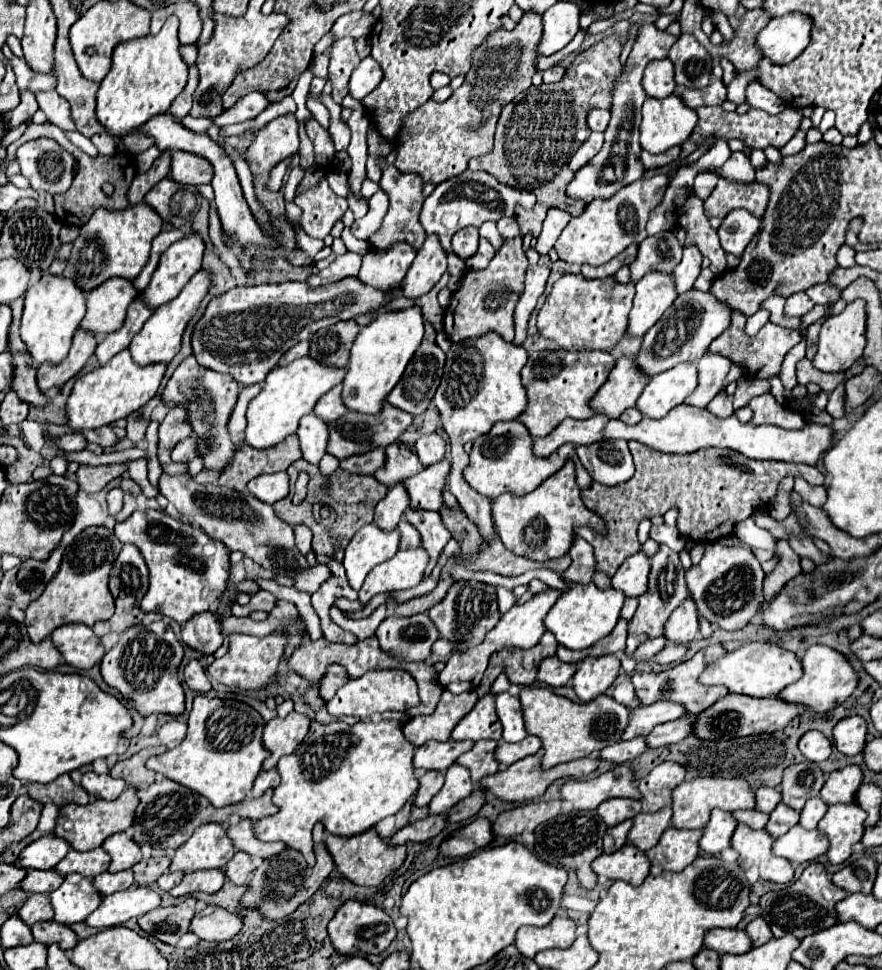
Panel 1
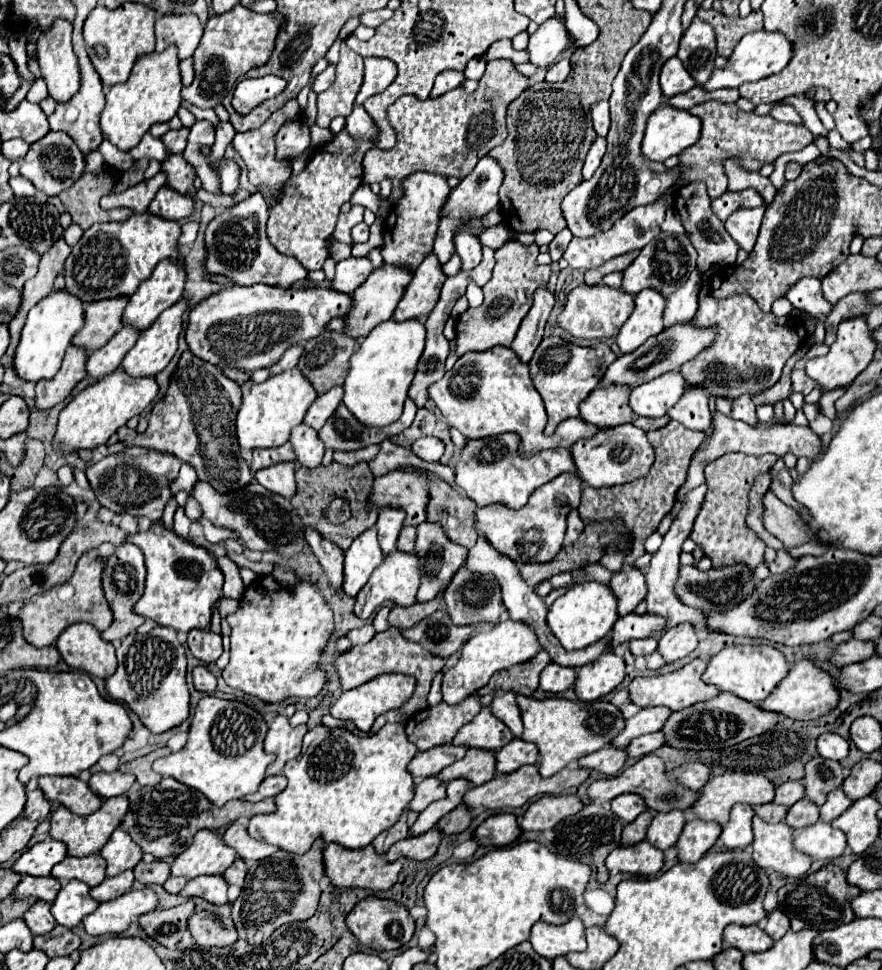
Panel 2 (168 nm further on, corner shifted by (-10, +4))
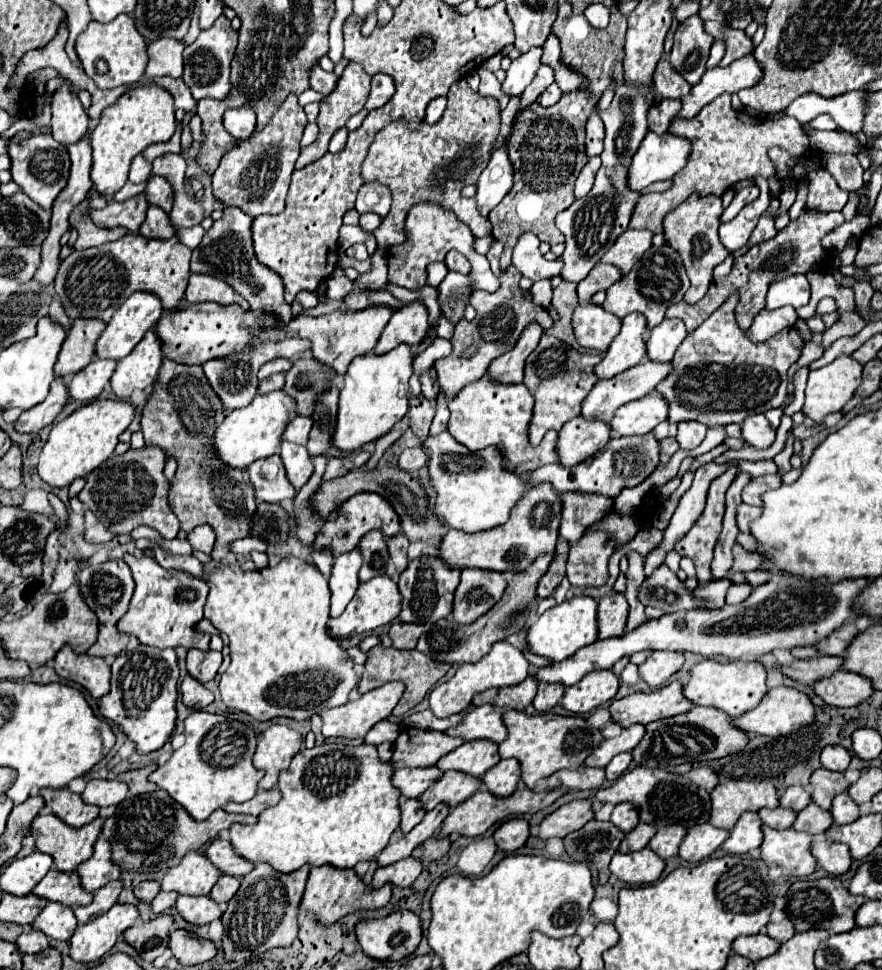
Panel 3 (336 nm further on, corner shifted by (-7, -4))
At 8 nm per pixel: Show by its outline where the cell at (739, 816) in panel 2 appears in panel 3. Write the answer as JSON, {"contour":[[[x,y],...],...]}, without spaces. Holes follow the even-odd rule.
{"contour":[[[743,813],[739,817],[739,821],[735,823],[735,827],[731,829],[729,837],[725,839],[725,843],[721,845],[721,849],[725,853],[731,855],[745,855],[753,849],[757,849],[763,841],[763,831],[761,831],[761,819],[757,817],[757,813]]]}

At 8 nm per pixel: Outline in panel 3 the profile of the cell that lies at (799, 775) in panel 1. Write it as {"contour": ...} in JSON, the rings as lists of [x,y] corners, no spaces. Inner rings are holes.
{"contour":[[[817,769],[813,771],[811,779],[809,779],[813,791],[811,791],[811,799],[815,805],[819,805],[821,809],[829,809],[831,801],[835,795],[847,791],[849,783],[845,781],[843,773],[835,773],[835,771],[827,771],[827,769]]]}

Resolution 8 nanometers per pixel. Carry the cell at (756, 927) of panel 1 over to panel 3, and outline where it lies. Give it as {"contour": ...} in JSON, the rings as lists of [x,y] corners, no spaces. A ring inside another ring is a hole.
{"contour":[[[783,919],[781,923],[769,923],[767,935],[773,937],[775,941],[779,941],[779,943],[785,943],[795,935],[795,929],[793,929],[793,923],[789,919]]]}

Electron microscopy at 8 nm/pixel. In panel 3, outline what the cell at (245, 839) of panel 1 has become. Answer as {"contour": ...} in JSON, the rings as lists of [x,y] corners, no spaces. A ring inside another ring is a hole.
{"contour":[[[215,839],[205,851],[205,855],[211,859],[215,867],[221,869],[221,873],[235,877],[243,877],[255,867],[253,861],[245,861],[245,857],[237,857],[237,851],[233,849],[231,841],[223,841],[223,839]]]}

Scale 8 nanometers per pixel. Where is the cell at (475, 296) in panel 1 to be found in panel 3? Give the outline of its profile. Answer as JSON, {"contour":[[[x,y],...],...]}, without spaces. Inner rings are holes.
{"contour":[[[495,241],[493,247],[489,249],[489,253],[485,255],[491,263],[491,271],[497,275],[497,279],[501,283],[499,289],[493,291],[493,293],[489,293],[489,291],[471,293],[471,305],[475,307],[477,317],[473,321],[461,319],[457,323],[455,333],[451,337],[453,353],[449,357],[443,357],[443,359],[435,361],[435,369],[437,369],[437,375],[439,375],[439,385],[445,391],[447,399],[457,395],[457,391],[463,385],[479,379],[487,371],[487,367],[491,365],[493,359],[497,359],[499,355],[513,349],[513,345],[517,343],[521,331],[531,321],[537,321],[539,325],[543,325],[543,329],[549,329],[553,325],[553,319],[551,319],[549,311],[541,305],[535,305],[533,295],[519,287],[521,273],[513,265],[509,269],[501,271],[501,263],[499,263],[501,253],[503,253],[503,245],[501,245],[501,241]]]}

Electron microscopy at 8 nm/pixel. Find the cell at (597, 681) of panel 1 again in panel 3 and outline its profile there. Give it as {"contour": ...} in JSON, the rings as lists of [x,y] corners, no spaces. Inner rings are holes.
{"contour":[[[591,671],[579,683],[565,689],[561,705],[571,713],[585,715],[595,707],[611,701],[617,695],[617,689],[619,677],[613,671]]]}

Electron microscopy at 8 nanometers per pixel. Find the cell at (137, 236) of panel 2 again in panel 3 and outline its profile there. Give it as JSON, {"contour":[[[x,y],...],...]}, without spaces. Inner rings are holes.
{"contour":[[[127,233],[117,241],[89,247],[85,251],[73,251],[67,259],[63,259],[53,285],[69,319],[85,317],[107,323],[121,303],[135,291],[151,291],[161,297],[165,309],[175,309],[185,295],[187,279],[191,275],[189,259],[191,251],[181,245],[177,237],[165,241]]]}

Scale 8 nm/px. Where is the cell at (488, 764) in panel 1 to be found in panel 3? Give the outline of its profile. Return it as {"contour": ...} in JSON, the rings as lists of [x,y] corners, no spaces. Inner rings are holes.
{"contour":[[[449,771],[437,783],[433,783],[419,799],[421,799],[421,803],[423,803],[423,807],[427,811],[433,809],[439,801],[445,801],[453,809],[461,801],[469,799],[481,787],[483,787],[483,781],[481,779],[473,779],[467,773]]]}

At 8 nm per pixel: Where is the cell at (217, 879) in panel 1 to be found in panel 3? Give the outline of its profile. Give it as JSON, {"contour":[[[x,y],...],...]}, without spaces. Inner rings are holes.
{"contour":[[[179,895],[175,907],[177,907],[177,911],[183,915],[185,921],[195,923],[195,925],[211,923],[213,919],[219,919],[221,913],[223,913],[223,911],[219,909],[219,905],[217,905],[209,895],[201,895],[201,897]]]}

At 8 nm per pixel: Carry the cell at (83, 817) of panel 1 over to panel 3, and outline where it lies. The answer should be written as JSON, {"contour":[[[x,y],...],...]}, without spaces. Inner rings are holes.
{"contour":[[[49,813],[49,815],[39,815],[33,823],[31,823],[31,833],[37,841],[37,849],[41,853],[47,853],[53,857],[53,863],[57,869],[65,871],[65,873],[71,873],[75,871],[83,861],[87,861],[91,855],[93,855],[93,845],[101,833],[101,825],[105,823],[103,817],[97,817],[95,821],[83,825],[83,827],[71,827],[71,825],[65,825],[61,819],[57,819],[57,815]]]}

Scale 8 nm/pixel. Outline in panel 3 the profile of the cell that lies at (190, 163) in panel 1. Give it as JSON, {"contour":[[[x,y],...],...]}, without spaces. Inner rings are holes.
{"contour":[[[153,175],[147,183],[145,195],[147,195],[147,201],[151,205],[159,205],[167,213],[171,211],[171,207],[173,207],[173,187],[169,185],[169,181],[165,181],[165,177]]]}

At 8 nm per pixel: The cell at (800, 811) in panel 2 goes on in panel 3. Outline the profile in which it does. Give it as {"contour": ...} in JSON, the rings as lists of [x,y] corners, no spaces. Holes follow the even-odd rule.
{"contour":[[[809,803],[803,811],[797,813],[793,829],[817,835],[817,833],[825,833],[831,823],[833,823],[833,819],[831,819],[829,811],[823,811],[815,803]]]}

